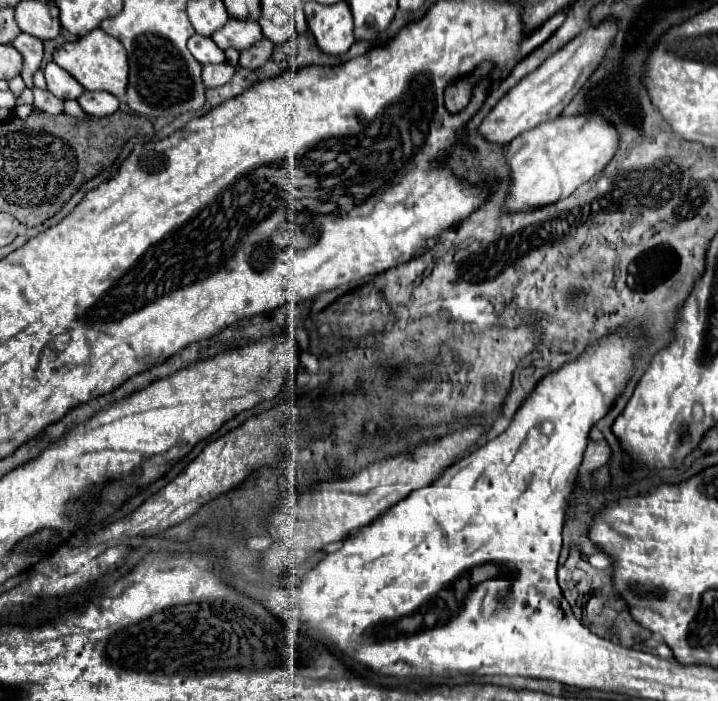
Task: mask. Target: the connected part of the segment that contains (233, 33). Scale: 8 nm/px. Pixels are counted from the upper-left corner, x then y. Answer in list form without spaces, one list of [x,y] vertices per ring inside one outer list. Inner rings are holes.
[[[229,17],[227,23],[217,33],[211,35],[211,39],[217,43],[217,47],[221,47],[221,49],[233,47],[237,51],[251,47],[261,37],[263,37],[263,33],[261,33],[261,27],[257,21],[233,19],[233,17]]]

